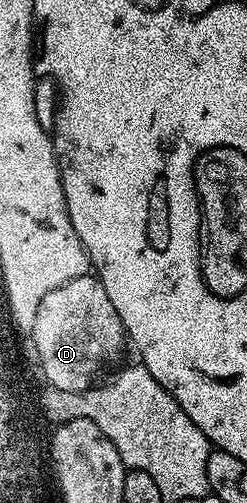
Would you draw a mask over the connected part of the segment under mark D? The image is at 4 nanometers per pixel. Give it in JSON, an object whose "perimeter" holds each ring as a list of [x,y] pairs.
{"perimeter":[[[93,274],[81,275],[52,289],[40,309],[36,309],[34,329],[46,373],[58,387],[85,387],[90,379],[99,380],[101,371],[118,355],[118,346],[124,343],[122,322],[108,301],[108,292]]]}

